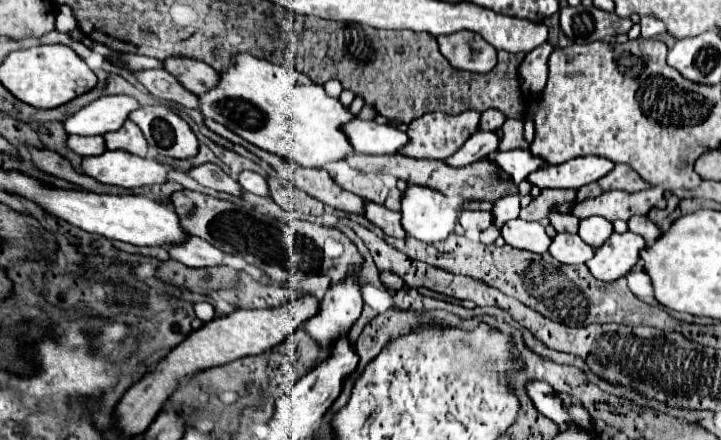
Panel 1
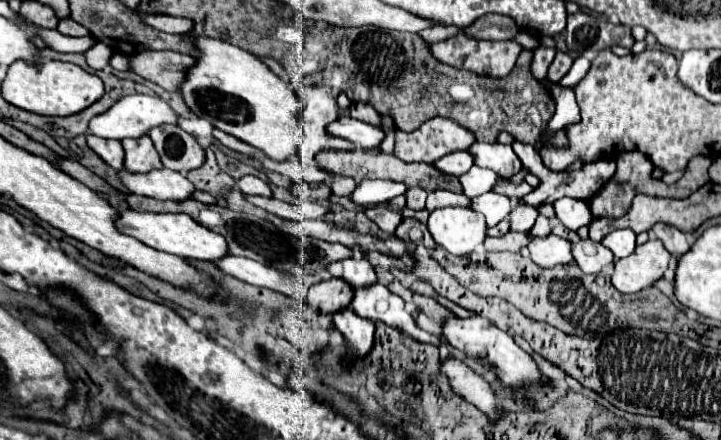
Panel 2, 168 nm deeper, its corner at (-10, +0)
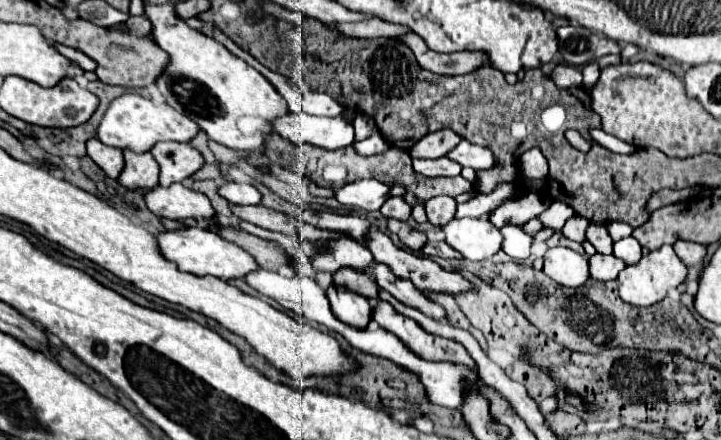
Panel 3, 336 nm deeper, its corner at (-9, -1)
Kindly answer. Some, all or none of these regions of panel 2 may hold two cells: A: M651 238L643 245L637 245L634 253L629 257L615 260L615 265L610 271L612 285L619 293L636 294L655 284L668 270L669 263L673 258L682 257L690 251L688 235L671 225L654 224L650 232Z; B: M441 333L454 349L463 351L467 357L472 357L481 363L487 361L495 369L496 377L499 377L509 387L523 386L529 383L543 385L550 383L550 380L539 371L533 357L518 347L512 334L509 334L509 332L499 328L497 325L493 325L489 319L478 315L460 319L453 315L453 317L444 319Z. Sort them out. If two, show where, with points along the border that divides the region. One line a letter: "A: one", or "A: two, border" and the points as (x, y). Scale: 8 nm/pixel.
A: two, border (651, 236), (654, 235), (673, 257)
B: one

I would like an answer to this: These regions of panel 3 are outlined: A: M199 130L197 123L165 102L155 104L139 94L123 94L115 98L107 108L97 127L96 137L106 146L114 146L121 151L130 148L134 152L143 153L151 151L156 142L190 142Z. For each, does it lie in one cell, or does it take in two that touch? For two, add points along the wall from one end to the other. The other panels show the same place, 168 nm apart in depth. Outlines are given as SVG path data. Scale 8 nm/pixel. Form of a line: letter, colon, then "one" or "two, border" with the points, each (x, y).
A: one

